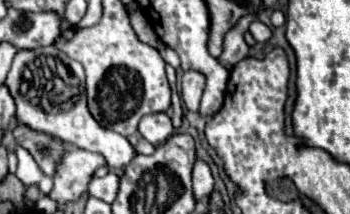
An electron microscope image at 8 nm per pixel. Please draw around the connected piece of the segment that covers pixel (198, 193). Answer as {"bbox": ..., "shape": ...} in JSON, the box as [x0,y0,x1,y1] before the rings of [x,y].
{"bbox":[193,160,213,198],"shape":[[[197,160],[195,162],[195,168],[193,168],[193,192],[195,192],[195,198],[205,198],[209,196],[209,192],[213,190],[213,174],[211,174],[211,168],[205,160]]]}

